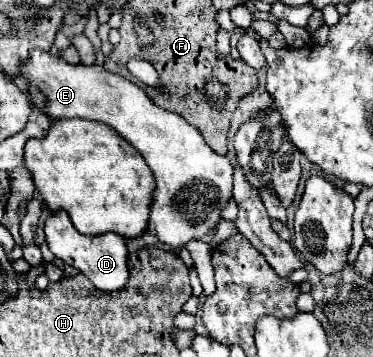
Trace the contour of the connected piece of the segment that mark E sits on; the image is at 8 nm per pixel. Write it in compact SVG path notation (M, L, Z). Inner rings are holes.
M33 50L31 58L23 62L19 68L19 74L23 80L27 80L29 86L37 86L39 92L45 98L45 116L49 120L63 120L63 118L83 118L83 120L95 120L103 122L109 128L113 128L123 140L127 140L147 162L151 168L157 188L155 188L155 200L151 204L151 222L149 222L149 232L159 238L159 242L167 244L171 250L181 250L187 246L191 240L201 240L217 222L221 220L221 210L227 206L231 198L231 188L233 188L233 166L229 164L227 156L221 156L213 152L205 142L203 136L179 114L171 114L159 106L155 106L147 94L135 86L133 82L125 80L119 74L111 74L101 66L71 66L65 60L53 56L51 52L45 50ZM191 188L191 194L181 194L183 190Z

